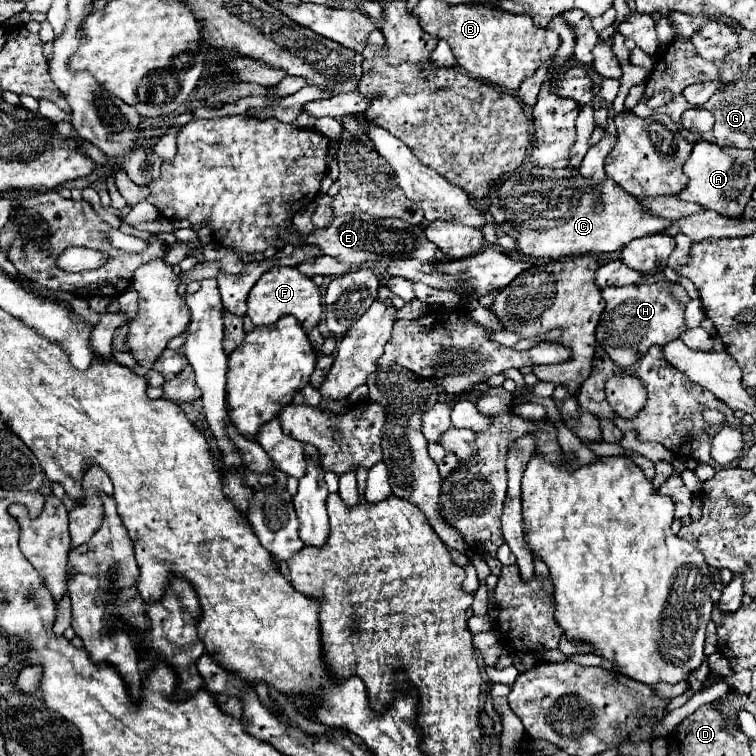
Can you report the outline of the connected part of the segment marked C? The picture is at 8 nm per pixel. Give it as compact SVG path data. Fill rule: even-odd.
M529 169L527 173L513 173L507 177L499 187L499 199L505 209L509 209L509 223L515 225L517 237L517 251L527 257L569 257L569 255L591 255L591 253L613 253L623 249L627 243L639 237L663 233L671 227L671 219L663 219L657 215L647 215L643 207L639 207L633 195L627 195L613 179L599 183L595 189L601 195L603 209L599 211L593 205L593 187L581 175L563 177L553 173L553 177L545 173L535 173ZM531 201L531 217L529 217L529 203Z

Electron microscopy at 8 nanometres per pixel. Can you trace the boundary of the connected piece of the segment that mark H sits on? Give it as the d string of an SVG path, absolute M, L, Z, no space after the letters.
M657 281L657 283L637 283L623 287L605 287L605 311L601 315L601 323L597 325L597 343L607 351L607 355L619 367L631 367L637 363L653 345L663 345L677 339L685 327L685 305L679 303L671 287L673 281Z

